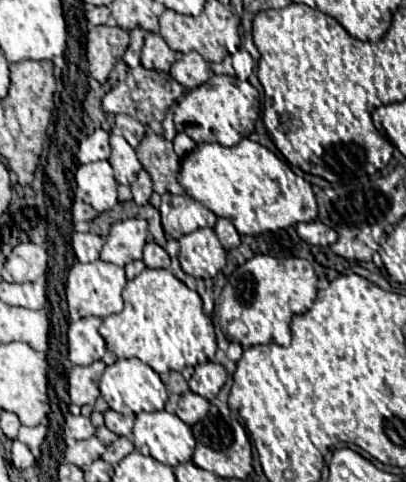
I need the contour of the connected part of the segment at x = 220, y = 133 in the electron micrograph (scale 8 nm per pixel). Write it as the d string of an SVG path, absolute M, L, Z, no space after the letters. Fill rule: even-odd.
M211 74L207 82L189 90L175 108L175 128L187 134L197 144L219 142L223 146L235 146L239 140L247 138L259 116L259 92L235 76Z

